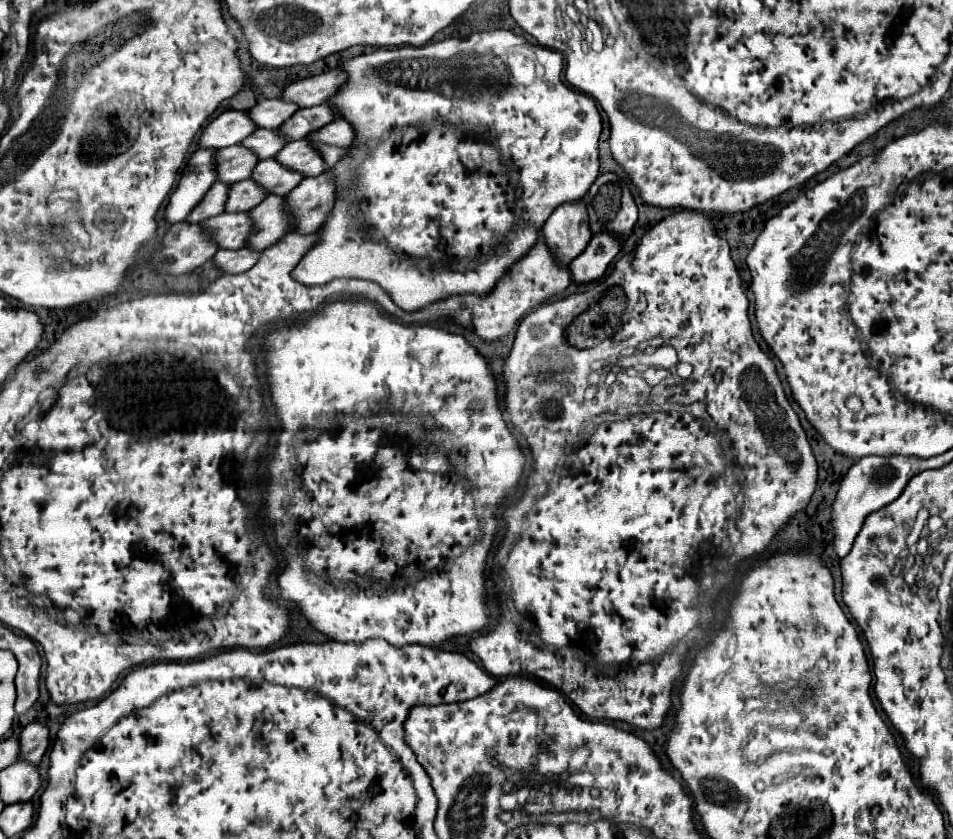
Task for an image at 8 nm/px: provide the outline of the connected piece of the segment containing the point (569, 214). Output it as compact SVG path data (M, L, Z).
M585 200L567 202L553 210L545 226L545 242L557 254L559 262L569 264L577 258L591 240L589 214Z

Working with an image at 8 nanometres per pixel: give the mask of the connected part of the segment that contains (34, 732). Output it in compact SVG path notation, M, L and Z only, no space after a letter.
M39 722L27 724L21 730L21 746L23 746L21 760L29 760L29 762L39 764L43 754L49 748L49 728Z

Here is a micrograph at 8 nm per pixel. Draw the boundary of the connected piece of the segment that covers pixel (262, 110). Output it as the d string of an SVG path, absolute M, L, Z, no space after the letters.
M283 98L263 100L255 108L251 108L251 118L255 118L261 128L281 128L283 122L289 120L297 110L297 104L285 102Z

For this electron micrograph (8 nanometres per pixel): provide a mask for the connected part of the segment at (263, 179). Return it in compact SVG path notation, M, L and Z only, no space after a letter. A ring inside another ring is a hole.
M275 158L261 160L259 166L255 166L253 180L257 180L261 186L267 186L271 194L289 194L305 176L297 170L285 168Z

